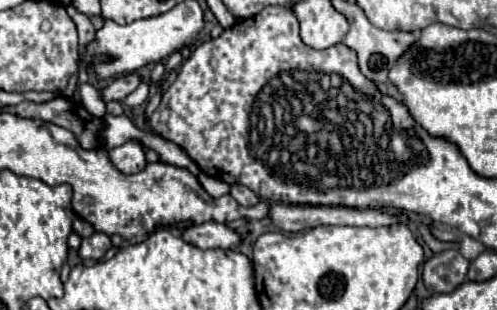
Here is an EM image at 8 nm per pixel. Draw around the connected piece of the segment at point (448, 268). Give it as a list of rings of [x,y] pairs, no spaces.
[[[448,249],[424,263],[422,279],[430,293],[450,293],[450,289],[456,289],[462,281],[466,281],[470,261],[458,251]]]

